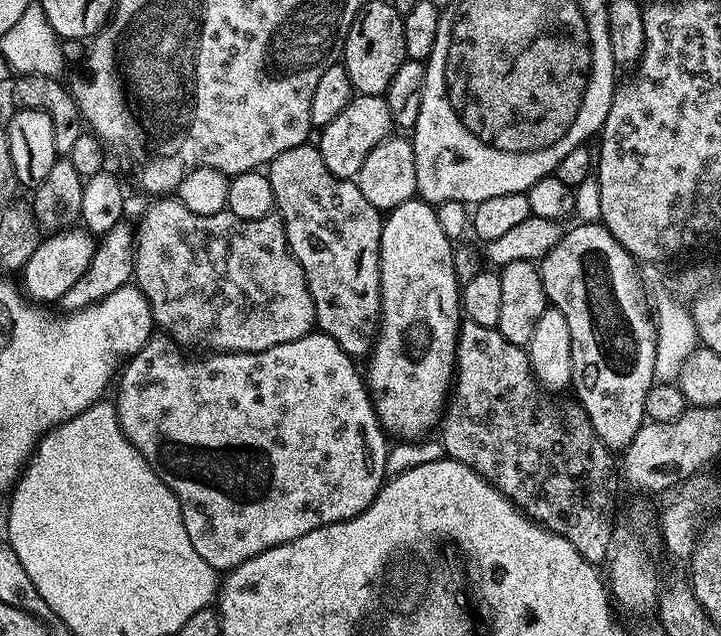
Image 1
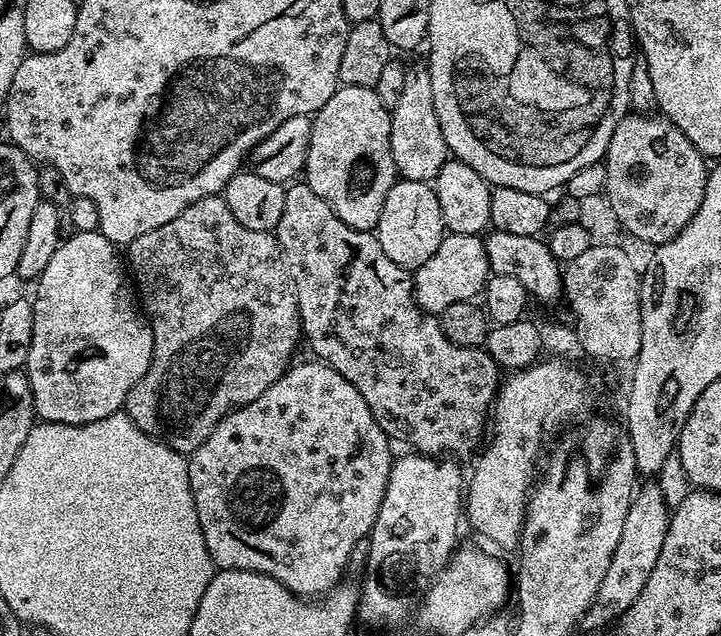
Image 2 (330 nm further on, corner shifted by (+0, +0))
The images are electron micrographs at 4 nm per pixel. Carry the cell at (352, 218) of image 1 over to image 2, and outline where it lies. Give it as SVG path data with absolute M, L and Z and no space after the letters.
M307 182L289 183L284 197L282 222L278 222L274 235L296 291L306 344L308 340L320 355L317 357L338 370L366 398L366 406L370 406L378 426L393 441L405 440L412 447L409 449L426 456L471 457L485 439L486 425L502 383L502 372L494 358L483 347L463 348L450 342L439 319L422 311L416 303L413 273L386 258L386 250L382 250L372 232L346 226L331 206L310 190Z

